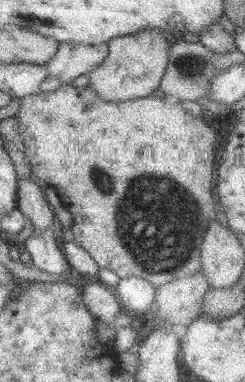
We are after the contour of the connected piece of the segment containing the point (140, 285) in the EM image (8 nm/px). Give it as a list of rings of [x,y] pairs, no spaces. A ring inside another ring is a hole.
[[[121,279],[114,287],[114,292],[122,309],[134,314],[139,322],[148,316],[154,307],[156,288],[144,279]]]

